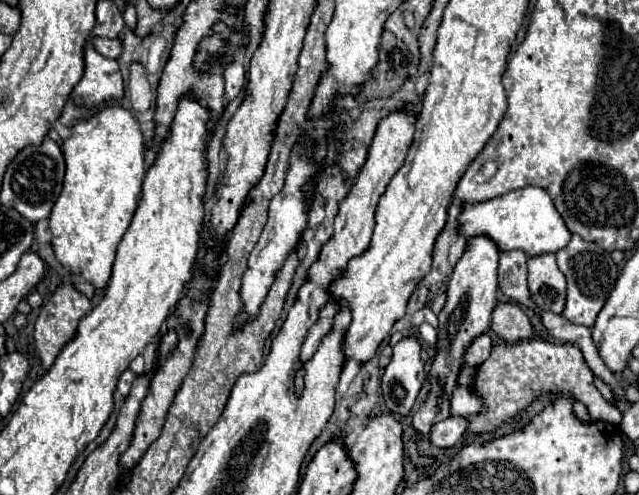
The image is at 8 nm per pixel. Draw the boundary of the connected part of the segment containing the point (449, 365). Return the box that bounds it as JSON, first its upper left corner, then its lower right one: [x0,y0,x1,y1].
[412,235,500,439]

